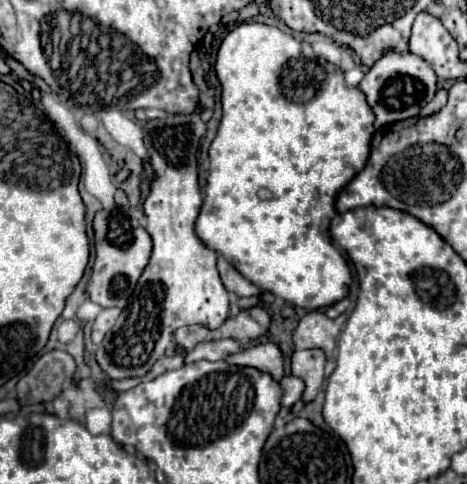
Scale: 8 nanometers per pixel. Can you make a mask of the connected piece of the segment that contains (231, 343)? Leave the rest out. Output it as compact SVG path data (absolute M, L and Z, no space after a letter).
M217 339L217 341L201 341L193 351L189 351L185 355L185 363L193 363L193 361L219 361L225 359L227 353L239 353L241 345L237 339Z

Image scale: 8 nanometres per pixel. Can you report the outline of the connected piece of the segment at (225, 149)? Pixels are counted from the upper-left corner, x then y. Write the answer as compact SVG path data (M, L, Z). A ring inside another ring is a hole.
M261 23L238 24L223 39L215 63L223 85L223 119L209 149L211 169L195 231L209 249L231 261L251 283L309 311L345 299L351 285L351 269L331 241L329 223L337 213L337 193L363 171L375 133L375 113L365 93L345 83L343 67L355 67L355 63L362 69L348 48L326 35L305 40L305 33L294 32L286 25L283 31ZM333 43L343 47L341 67L331 61L339 57Z

